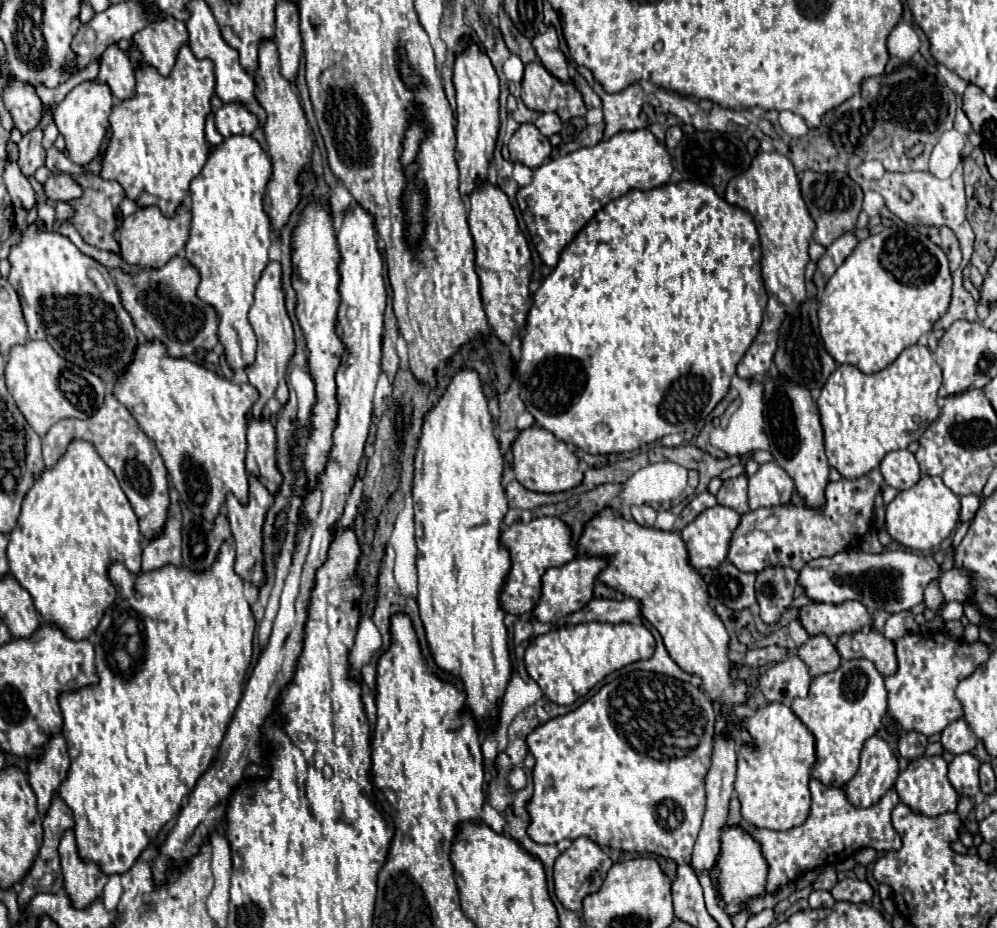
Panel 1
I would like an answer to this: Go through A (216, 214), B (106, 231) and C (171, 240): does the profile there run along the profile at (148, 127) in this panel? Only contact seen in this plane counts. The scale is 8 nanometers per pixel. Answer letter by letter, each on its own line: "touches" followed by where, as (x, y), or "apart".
A: touches (197, 173)
B: touches (102, 162)
C: touches (161, 209)

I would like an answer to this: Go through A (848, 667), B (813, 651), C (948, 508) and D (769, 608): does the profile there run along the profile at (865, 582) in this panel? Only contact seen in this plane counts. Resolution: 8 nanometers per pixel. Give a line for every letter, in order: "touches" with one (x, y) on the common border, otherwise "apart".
A: apart
B: apart
C: touches (918, 552)
D: touches (796, 580)

